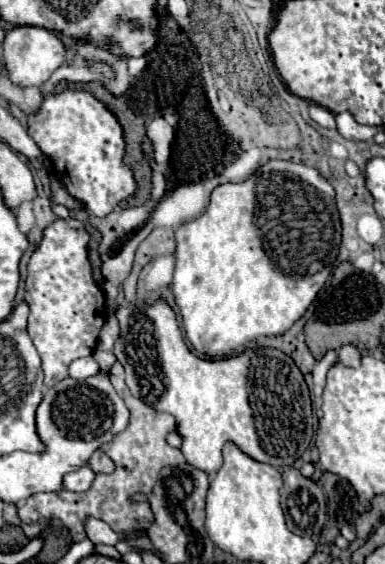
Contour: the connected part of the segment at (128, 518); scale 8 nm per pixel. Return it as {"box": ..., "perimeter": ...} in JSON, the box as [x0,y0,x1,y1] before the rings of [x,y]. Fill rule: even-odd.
{"box":[19,362,185,542],"perimeter":[[[119,362],[113,364],[109,378],[111,378],[113,388],[117,390],[117,394],[123,398],[123,402],[127,404],[127,408],[131,412],[127,428],[121,434],[117,434],[113,438],[113,442],[101,446],[101,450],[113,460],[115,472],[111,476],[103,476],[103,474],[97,476],[91,490],[87,490],[83,494],[65,494],[63,490],[49,492],[49,494],[33,494],[19,508],[19,516],[23,522],[37,522],[39,518],[53,518],[53,522],[59,524],[61,528],[69,528],[73,542],[81,542],[87,538],[85,530],[83,530],[85,516],[101,518],[103,522],[111,524],[111,528],[121,530],[121,532],[131,532],[131,530],[145,532],[153,520],[153,514],[145,502],[135,502],[133,496],[135,494],[151,494],[161,468],[177,466],[177,464],[185,462],[185,456],[181,454],[181,450],[171,448],[165,440],[167,434],[175,432],[175,428],[177,428],[173,416],[169,416],[165,412],[157,412],[155,408],[147,406],[143,400],[137,400],[125,384],[125,372]]]}

